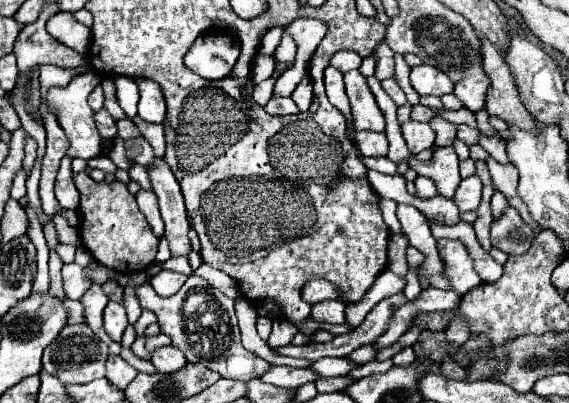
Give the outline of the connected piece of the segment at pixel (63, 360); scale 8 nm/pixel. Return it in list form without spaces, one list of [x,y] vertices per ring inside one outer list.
[[[76,324],[76,326],[64,326],[60,336],[48,348],[44,348],[42,368],[52,376],[60,378],[64,386],[88,384],[90,380],[102,378],[106,374],[106,368],[104,368],[106,358],[108,358],[108,346],[100,342],[86,324]]]

